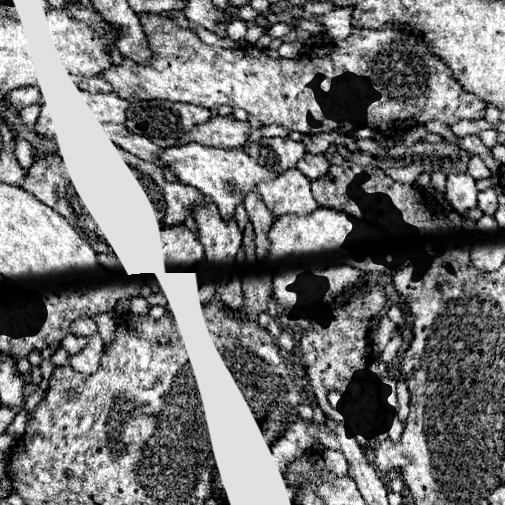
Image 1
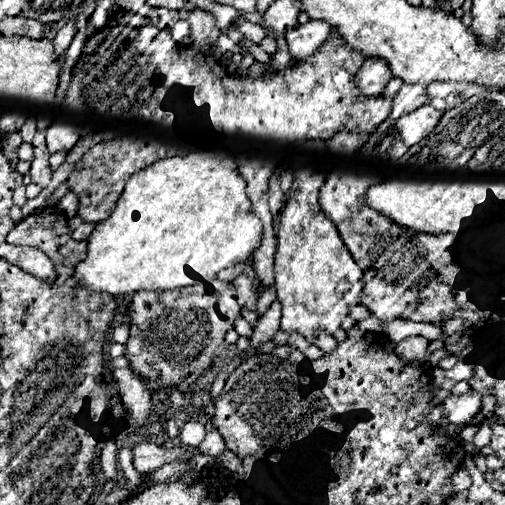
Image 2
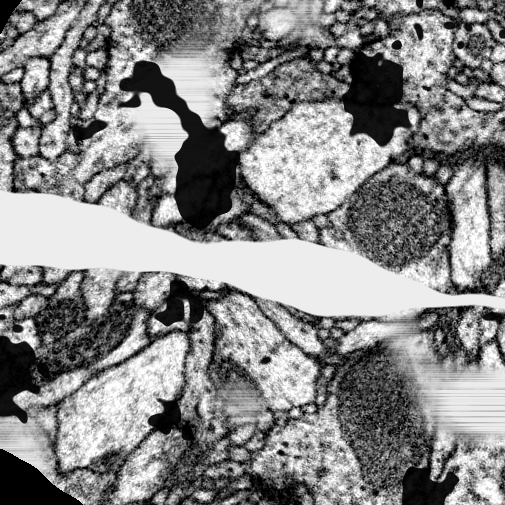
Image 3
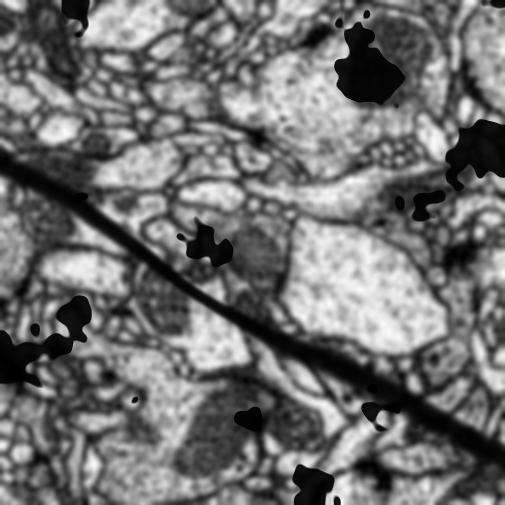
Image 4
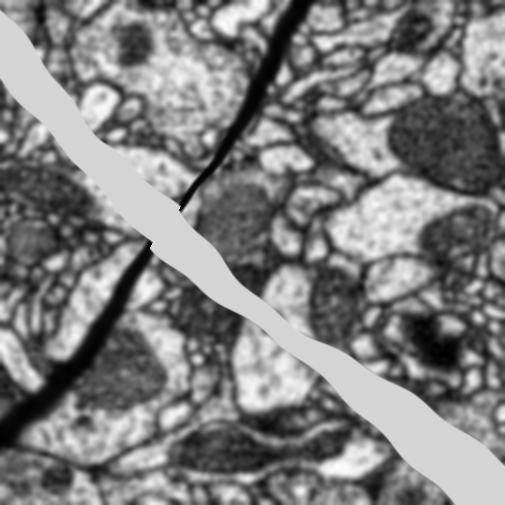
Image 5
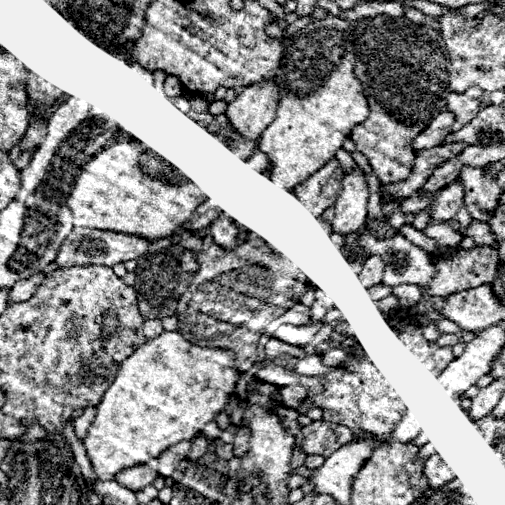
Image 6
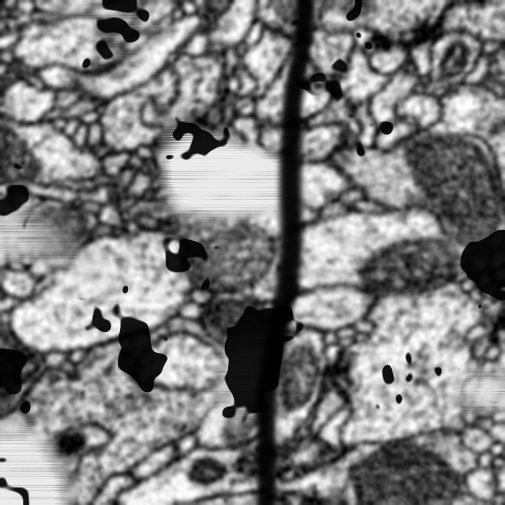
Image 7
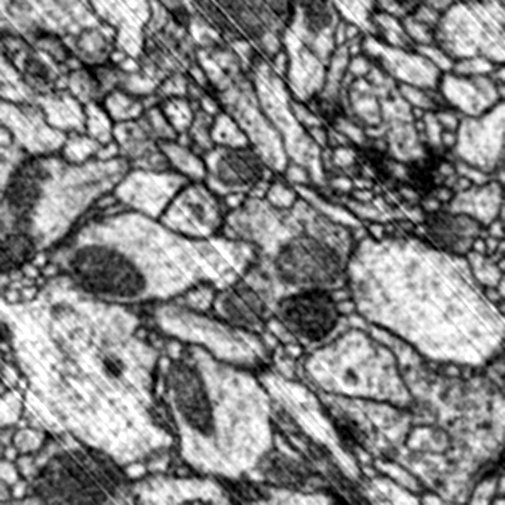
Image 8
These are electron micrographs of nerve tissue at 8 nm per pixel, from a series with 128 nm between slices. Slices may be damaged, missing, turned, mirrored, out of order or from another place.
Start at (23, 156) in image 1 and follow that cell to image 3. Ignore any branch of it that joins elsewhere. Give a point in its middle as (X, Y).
(46, 418)

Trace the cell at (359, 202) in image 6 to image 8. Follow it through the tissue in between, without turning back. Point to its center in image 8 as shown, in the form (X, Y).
(148, 192)

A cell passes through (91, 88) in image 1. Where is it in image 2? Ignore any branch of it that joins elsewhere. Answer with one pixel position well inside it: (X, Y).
(411, 98)

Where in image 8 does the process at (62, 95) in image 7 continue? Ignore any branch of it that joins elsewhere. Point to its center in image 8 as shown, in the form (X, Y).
(415, 70)

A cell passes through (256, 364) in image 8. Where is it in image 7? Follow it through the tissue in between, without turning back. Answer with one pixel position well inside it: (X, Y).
(331, 309)

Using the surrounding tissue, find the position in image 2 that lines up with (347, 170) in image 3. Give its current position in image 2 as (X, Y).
(153, 268)

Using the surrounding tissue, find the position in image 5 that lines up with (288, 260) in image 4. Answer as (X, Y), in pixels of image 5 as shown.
(213, 221)

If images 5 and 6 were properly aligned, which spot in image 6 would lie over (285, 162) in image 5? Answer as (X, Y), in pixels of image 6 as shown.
(345, 219)

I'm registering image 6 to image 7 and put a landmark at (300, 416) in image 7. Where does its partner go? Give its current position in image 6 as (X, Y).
(99, 152)

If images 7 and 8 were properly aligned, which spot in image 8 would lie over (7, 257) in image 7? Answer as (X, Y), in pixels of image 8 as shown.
(504, 257)

